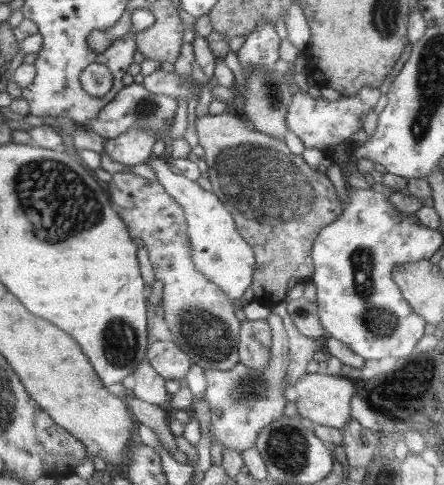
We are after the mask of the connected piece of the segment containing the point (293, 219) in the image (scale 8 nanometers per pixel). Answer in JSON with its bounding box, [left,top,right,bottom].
[194,113,343,308]

